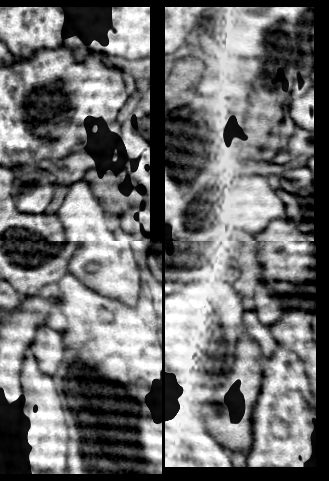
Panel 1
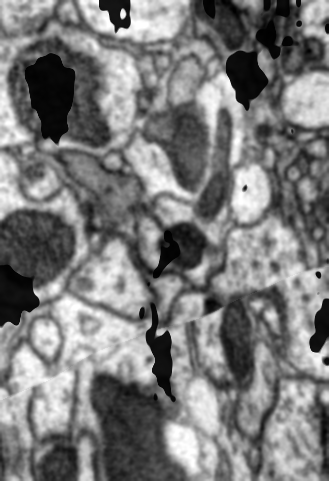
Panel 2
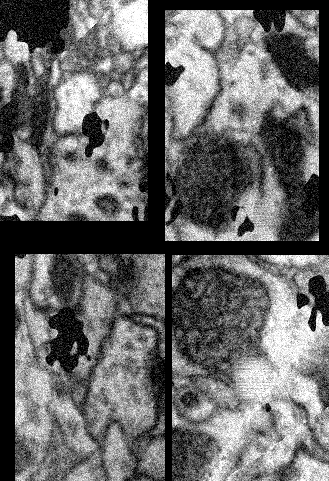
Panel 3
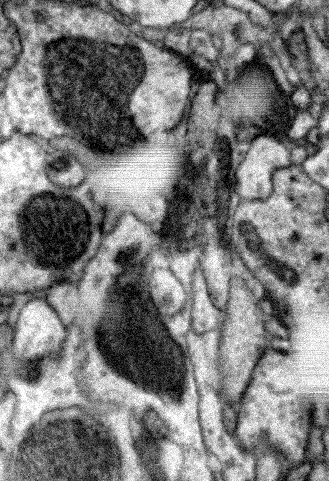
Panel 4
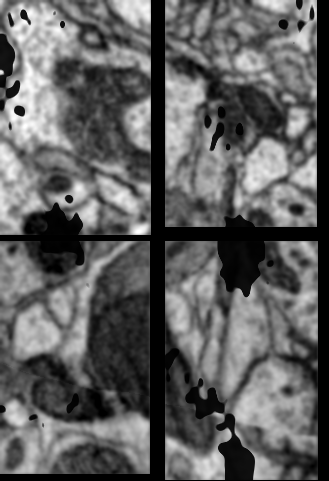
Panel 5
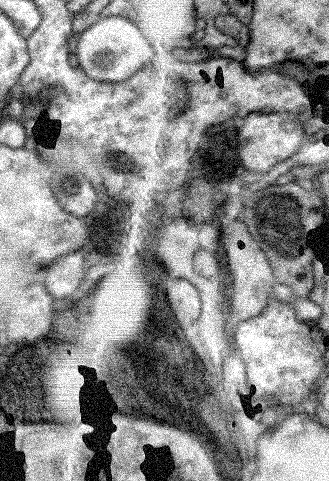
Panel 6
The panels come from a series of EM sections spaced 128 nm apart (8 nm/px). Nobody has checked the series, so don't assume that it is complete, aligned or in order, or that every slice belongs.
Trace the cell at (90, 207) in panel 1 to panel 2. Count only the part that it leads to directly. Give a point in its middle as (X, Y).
(108, 280)

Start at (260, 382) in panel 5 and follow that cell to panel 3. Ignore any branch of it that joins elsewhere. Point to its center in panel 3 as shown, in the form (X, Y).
(125, 386)

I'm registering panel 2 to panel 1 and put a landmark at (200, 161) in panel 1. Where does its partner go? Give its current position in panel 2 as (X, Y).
(204, 144)

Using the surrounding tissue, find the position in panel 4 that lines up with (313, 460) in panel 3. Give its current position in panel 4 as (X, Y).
(146, 260)

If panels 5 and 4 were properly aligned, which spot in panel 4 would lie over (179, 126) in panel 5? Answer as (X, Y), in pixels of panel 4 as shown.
(174, 117)

